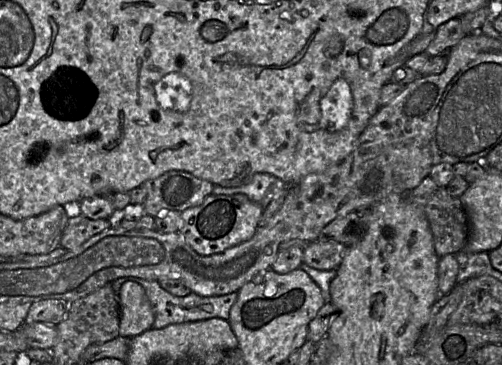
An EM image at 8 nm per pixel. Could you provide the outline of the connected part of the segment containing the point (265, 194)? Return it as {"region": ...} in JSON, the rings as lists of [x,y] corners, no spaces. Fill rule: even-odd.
{"region":[[[256,173],[251,180],[237,187],[214,185],[213,195],[243,194],[251,201],[266,208],[273,198],[288,185],[281,179],[266,173]]]}

